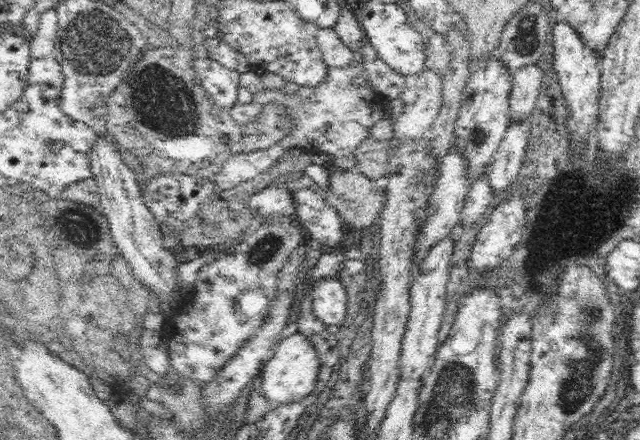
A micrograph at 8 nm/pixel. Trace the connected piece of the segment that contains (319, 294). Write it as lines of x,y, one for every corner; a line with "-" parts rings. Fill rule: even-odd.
333,277
318,281
312,288
312,309
316,317
327,326
340,325
346,317
348,294
340,280

